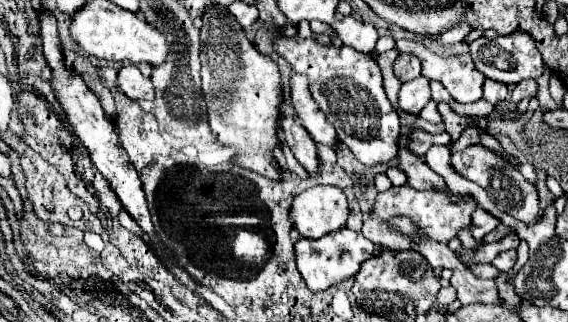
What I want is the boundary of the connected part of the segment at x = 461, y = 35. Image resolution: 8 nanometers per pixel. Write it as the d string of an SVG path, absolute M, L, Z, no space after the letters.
M458 23L448 32L437 38L442 45L455 44L462 41L474 28L467 23Z

